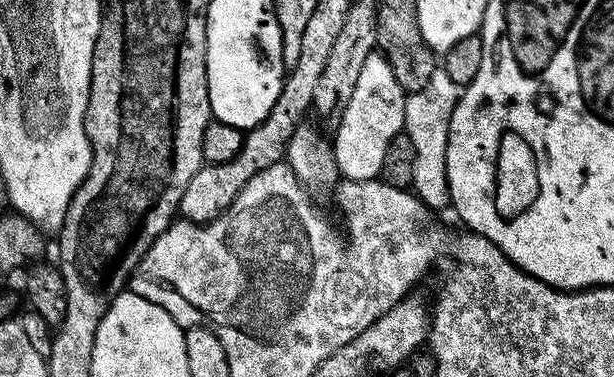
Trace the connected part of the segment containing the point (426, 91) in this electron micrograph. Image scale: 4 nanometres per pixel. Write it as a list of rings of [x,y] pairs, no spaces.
[[[437,68],[427,80],[427,84],[412,91],[405,100],[404,133],[409,134],[415,144],[415,176],[411,190],[418,199],[421,197],[426,202],[422,203],[429,208],[450,205],[447,184],[447,136],[449,121],[457,106],[458,97],[459,88],[455,80],[451,80],[451,76],[447,76],[443,68]]]

